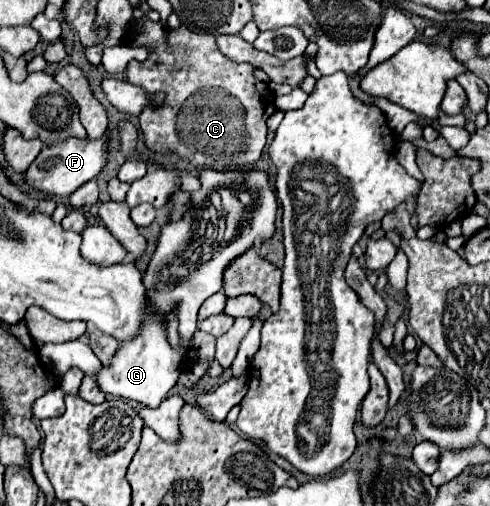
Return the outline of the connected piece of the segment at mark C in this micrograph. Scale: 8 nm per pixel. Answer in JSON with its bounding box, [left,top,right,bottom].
[122,16,276,170]

